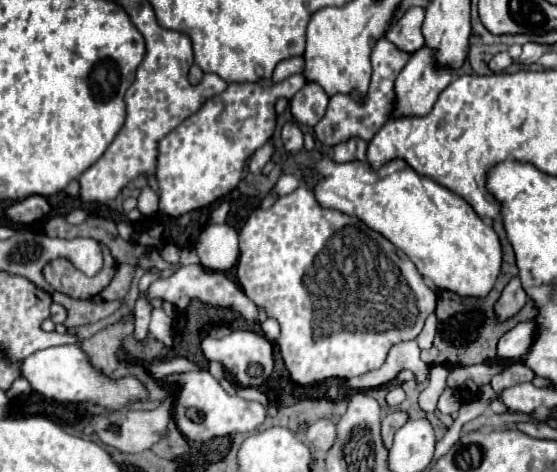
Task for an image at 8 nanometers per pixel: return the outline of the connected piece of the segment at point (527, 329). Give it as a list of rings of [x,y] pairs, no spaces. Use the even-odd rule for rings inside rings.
[[[522,322],[516,324],[512,330],[508,330],[496,346],[496,354],[498,358],[504,360],[518,360],[528,352],[528,346],[532,344],[532,336],[534,336],[534,322]]]

